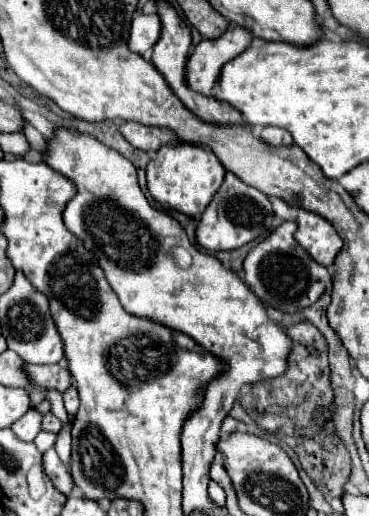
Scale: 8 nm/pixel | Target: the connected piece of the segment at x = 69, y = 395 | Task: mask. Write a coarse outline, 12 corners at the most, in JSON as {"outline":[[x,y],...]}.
{"outline":[[72,384],[63,394],[64,406],[69,415],[79,408],[79,396]]}

